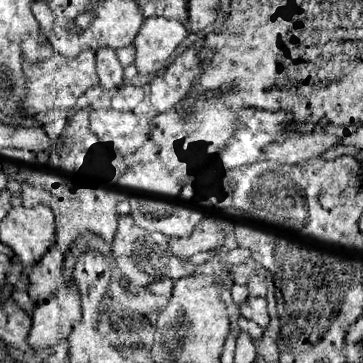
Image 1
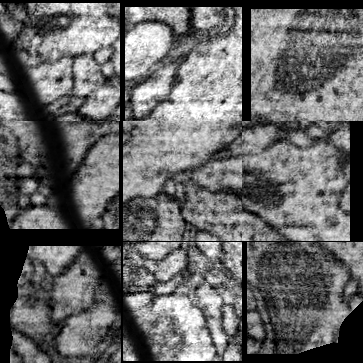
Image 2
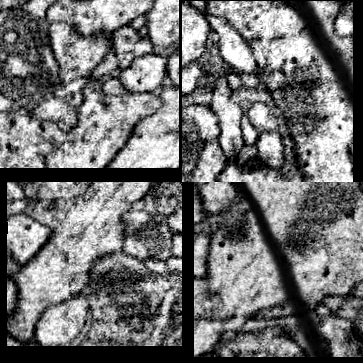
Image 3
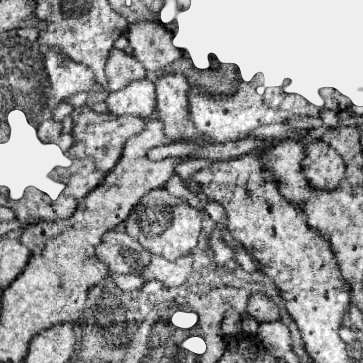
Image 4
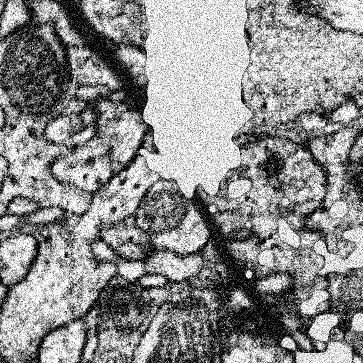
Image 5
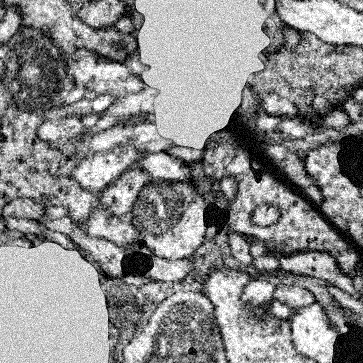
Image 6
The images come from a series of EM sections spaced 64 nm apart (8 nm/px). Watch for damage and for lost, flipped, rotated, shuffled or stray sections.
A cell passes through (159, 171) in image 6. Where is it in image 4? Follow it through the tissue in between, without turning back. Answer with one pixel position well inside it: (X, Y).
(176, 186)

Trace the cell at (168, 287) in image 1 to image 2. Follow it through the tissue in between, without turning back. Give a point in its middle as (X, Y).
(140, 300)

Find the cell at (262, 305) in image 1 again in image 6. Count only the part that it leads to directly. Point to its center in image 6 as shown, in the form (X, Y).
(312, 332)

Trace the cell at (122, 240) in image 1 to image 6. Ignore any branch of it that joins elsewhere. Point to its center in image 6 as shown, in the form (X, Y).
(25, 78)

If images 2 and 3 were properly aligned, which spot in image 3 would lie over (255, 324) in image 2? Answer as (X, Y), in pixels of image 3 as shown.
(265, 141)

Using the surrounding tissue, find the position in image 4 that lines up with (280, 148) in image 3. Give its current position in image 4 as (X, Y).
(278, 336)

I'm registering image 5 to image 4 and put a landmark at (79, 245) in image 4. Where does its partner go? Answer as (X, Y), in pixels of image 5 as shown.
(90, 238)

